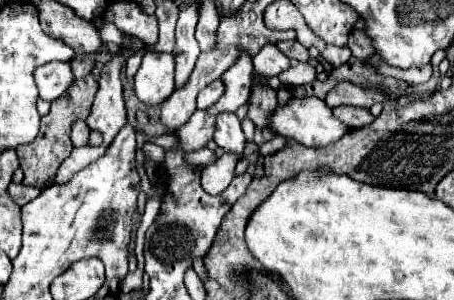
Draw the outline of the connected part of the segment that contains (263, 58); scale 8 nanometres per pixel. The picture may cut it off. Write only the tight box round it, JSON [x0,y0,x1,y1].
[253,45,289,77]

